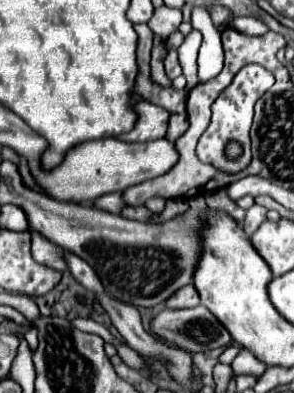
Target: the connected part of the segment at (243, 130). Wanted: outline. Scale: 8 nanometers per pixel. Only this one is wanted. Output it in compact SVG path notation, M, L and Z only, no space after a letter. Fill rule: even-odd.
M248 64L245 68L241 68L241 72L233 78L233 82L213 102L211 124L205 130L205 134L199 138L199 144L197 144L197 156L199 156L201 162L213 164L213 166L217 166L219 170L225 170L225 172L239 172L249 164L249 160L251 160L249 128L251 128L251 120L253 120L253 106L271 88L274 82L273 74L259 64ZM229 140L239 142L241 150L243 150L241 156L235 158L235 160L225 156L225 146L227 146Z

